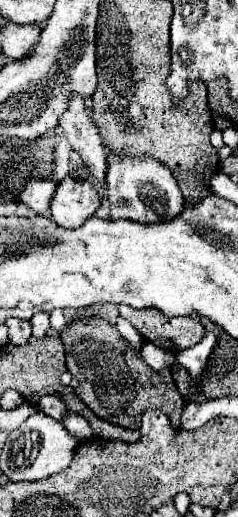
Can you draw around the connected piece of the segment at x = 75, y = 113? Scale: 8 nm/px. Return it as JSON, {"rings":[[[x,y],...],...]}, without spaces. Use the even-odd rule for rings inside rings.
{"rings":[[[69,93],[69,107],[59,117],[59,127],[63,127],[65,137],[69,139],[71,147],[81,155],[91,175],[97,177],[97,181],[105,181],[107,153],[101,143],[99,131],[87,113],[87,105],[81,95]]]}

